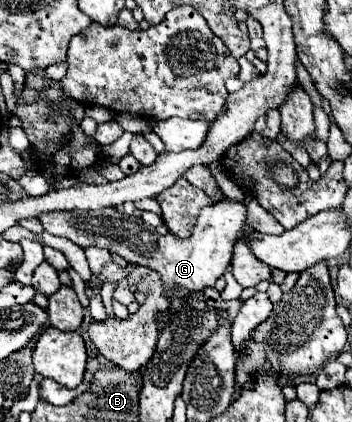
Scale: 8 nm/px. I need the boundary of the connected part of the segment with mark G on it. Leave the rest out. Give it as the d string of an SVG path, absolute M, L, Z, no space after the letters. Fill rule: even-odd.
M226 198L224 202L206 206L198 222L194 226L194 234L186 240L180 240L174 234L160 236L152 226L144 224L142 218L128 216L124 212L118 212L114 208L102 208L102 210L74 210L74 212L54 212L54 214L42 214L38 218L46 232L64 236L72 240L74 244L86 248L86 246L98 246L106 248L112 254L122 256L126 262L144 264L160 274L166 298L172 302L172 298L188 298L192 294L204 292L206 288L212 288L218 278L222 278L224 270L230 264L232 248L236 240L240 238L240 232L244 232L246 226L246 206L242 202Z

